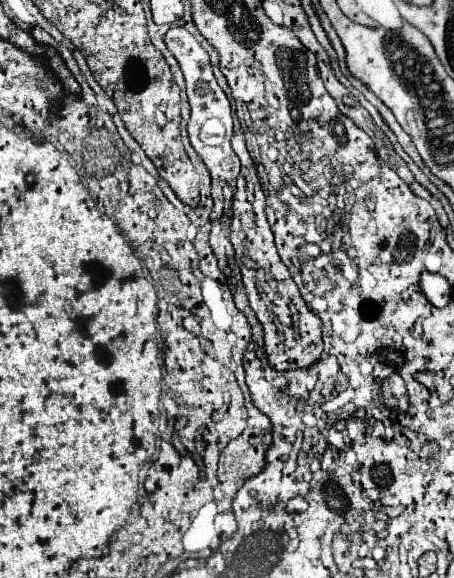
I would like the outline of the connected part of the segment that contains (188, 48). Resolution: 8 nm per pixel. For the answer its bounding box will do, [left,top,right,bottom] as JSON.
[165,26,239,220]

